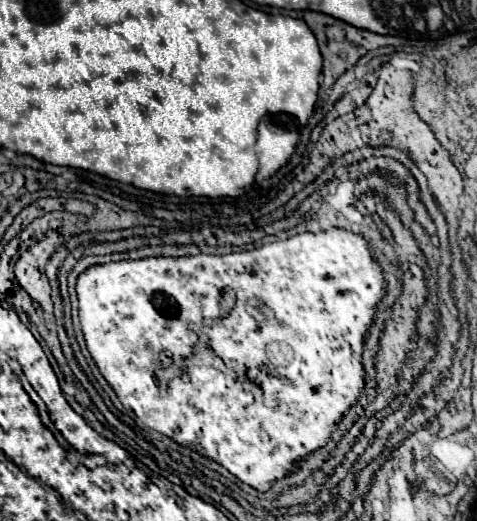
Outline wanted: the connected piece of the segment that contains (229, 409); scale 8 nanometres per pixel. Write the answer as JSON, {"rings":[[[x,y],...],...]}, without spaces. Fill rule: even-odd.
{"rings":[[[327,229],[327,231],[305,231],[299,235],[293,235],[283,241],[265,243],[251,251],[233,251],[227,255],[191,255],[191,257],[147,257],[137,261],[109,261],[103,265],[91,265],[77,277],[77,297],[79,297],[79,321],[81,331],[87,343],[87,349],[97,363],[101,375],[105,381],[113,387],[119,401],[125,409],[133,411],[149,429],[155,429],[161,435],[171,437],[179,445],[185,445],[189,449],[195,449],[203,457],[213,459],[215,463],[223,465],[231,475],[235,475],[239,481],[255,487],[257,491],[267,491],[273,487],[277,479],[283,479],[289,475],[299,461],[303,461],[309,453],[321,449],[331,433],[335,431],[337,423],[343,419],[343,415],[359,403],[361,391],[367,383],[365,369],[363,369],[363,345],[365,335],[375,319],[375,313],[379,309],[381,299],[385,297],[387,281],[385,275],[373,255],[373,249],[363,235],[355,235],[347,229]],[[231,287],[235,293],[235,307],[229,311],[225,305],[221,305],[221,289]],[[205,333],[209,335],[209,347],[213,349],[215,361],[219,367],[211,365],[197,365],[193,361],[185,363],[187,357],[193,355],[197,347],[197,335]],[[161,359],[169,367],[153,367],[155,361]],[[169,369],[169,377],[161,377],[161,371]]]}

